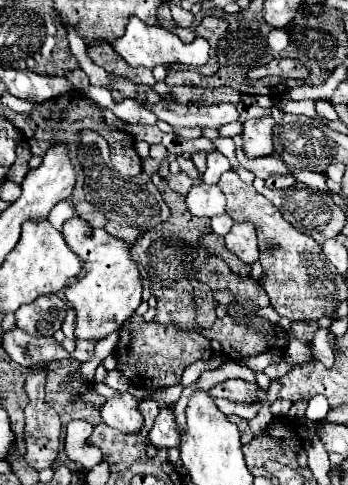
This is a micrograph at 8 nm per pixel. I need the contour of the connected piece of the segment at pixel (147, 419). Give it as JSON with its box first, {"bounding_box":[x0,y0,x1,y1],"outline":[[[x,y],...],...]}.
{"bounding_box":[139,399,160,436],"outline":[[[152,399],[141,401],[139,407],[144,418],[144,426],[141,429],[141,432],[143,435],[147,436],[154,424],[154,420],[158,415],[160,408],[158,403]]]}

